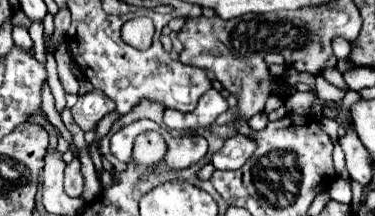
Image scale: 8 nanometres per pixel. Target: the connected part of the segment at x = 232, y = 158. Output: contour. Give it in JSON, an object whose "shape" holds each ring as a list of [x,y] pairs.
{"shape":[[[232,135],[224,141],[222,149],[212,157],[216,169],[240,169],[246,159],[256,151],[256,143],[244,135]]]}

